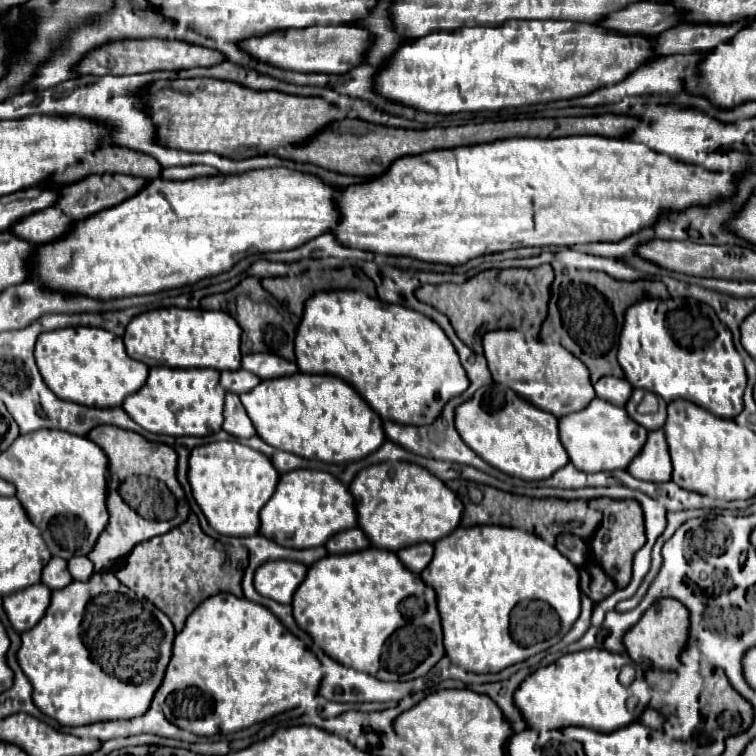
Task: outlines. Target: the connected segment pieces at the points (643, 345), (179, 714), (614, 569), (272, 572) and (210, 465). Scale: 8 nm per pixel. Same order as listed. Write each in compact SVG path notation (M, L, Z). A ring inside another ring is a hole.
M643 299L631 305L625 313L625 323L619 335L619 365L625 379L637 387L653 391L667 403L673 399L689 399L711 411L717 417L733 419L743 409L743 391L747 385L745 365L733 347L731 331L717 319L715 311L695 299Z
M219 593L201 603L201 607L189 615L183 631L177 633L173 659L169 661L165 679L153 697L151 707L157 707L157 711L161 711L173 725L195 735L227 735L313 699L319 691L323 675L323 665L315 653L307 649L305 643L287 627L283 627L267 607L243 597L239 599L231 593Z
M635 499L613 501L605 509L605 519L595 531L589 541L589 549L593 557L603 565L607 575L613 575L615 583L623 589L629 585L633 575L633 555L645 545L645 523L643 523L643 509Z
M269 561L255 573L255 587L261 595L281 603L291 603L295 589L303 583L307 565L297 561Z
M217 441L195 447L189 457L189 485L209 525L223 535L247 537L259 533L259 511L275 493L279 473L267 455L239 441Z

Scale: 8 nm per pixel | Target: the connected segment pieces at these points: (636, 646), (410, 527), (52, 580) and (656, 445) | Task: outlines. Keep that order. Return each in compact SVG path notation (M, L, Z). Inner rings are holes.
M661 599L645 611L639 623L625 635L625 647L635 663L651 663L655 669L677 669L681 665L681 653L689 639L689 611L677 599Z
M385 461L365 467L349 485L359 513L359 527L373 547L399 551L417 543L435 543L447 537L461 523L461 499L433 473L417 463Z
M53 557L53 559L47 563L41 581L43 581L47 587L51 587L51 589L61 589L61 587L69 585L69 583L73 581L73 577L71 577L71 573L69 573L69 569L67 569L67 561L61 559L61 557Z
M651 431L647 435L647 443L641 453L629 463L627 471L635 479L643 479L653 483L671 481L672 463L665 443L664 431Z

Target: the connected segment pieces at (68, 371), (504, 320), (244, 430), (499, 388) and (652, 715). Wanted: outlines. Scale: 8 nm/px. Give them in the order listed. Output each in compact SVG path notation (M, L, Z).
M65 327L41 333L35 359L45 385L59 399L87 407L117 407L131 391L141 389L149 375L145 363L129 359L121 337L99 327Z
M539 265L535 269L487 269L463 285L441 283L441 285L423 285L415 291L417 299L433 305L437 311L449 317L459 339L481 353L479 339L487 331L495 329L521 329L531 337L539 335L541 323L547 317L549 287L553 283L553 267Z
M227 393L225 395L225 411L223 411L223 429L227 433L231 433L233 437L239 439L247 439L255 435L255 427L249 419L249 415L245 413L239 397L235 393Z
M499 383L477 389L471 399L455 407L455 429L483 461L523 481L547 479L569 463L569 457L559 441L557 417L537 409L533 403Z
M647 709L647 711L643 713L643 717L641 717L641 723L649 725L649 727L661 729L663 723L665 723L665 717L663 717L659 711L655 711L655 709Z

